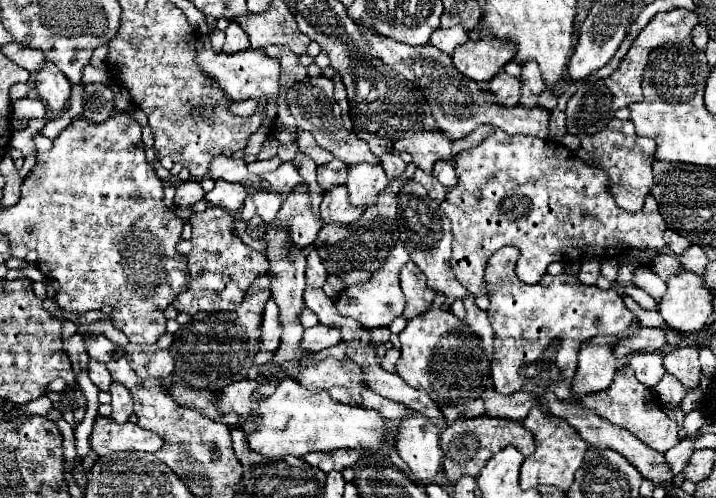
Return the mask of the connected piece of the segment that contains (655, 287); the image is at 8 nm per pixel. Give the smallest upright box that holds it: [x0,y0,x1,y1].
[632,267,666,301]

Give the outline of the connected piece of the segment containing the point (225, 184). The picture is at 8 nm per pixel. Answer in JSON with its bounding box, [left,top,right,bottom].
[204,179,248,211]

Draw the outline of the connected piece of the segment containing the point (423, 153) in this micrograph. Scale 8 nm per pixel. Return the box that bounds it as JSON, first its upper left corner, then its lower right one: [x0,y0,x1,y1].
[394,131,452,173]

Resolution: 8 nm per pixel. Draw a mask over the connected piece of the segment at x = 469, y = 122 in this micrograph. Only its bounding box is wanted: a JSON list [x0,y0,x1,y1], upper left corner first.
[360,27,550,141]

